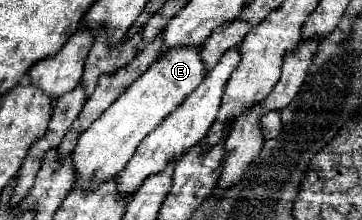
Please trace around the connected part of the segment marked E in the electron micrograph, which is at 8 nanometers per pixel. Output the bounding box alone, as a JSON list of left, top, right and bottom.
[72,46,206,182]

